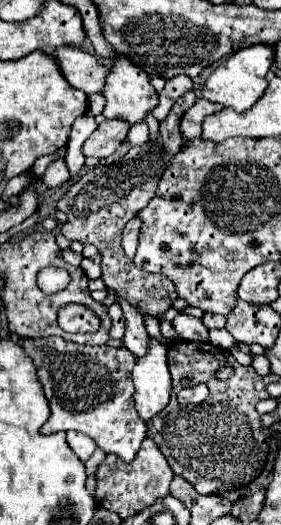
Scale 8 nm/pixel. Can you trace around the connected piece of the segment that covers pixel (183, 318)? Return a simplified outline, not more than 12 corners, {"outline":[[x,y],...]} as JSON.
{"outline":[[178,314],[172,320],[178,338],[208,340],[200,318]]}

